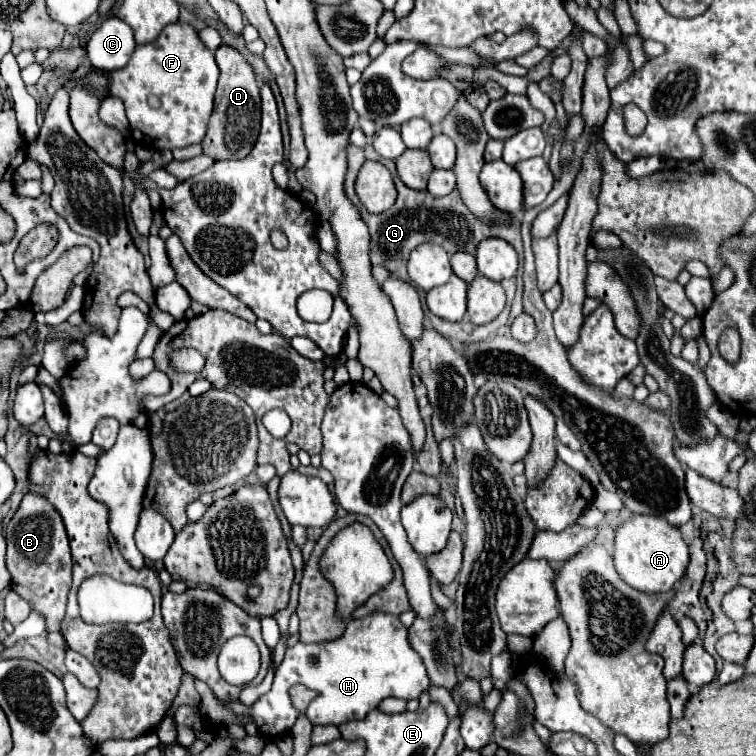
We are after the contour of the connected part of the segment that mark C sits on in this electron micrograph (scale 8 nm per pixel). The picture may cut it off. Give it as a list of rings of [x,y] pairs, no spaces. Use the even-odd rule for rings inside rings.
[[[107,18],[87,40],[87,56],[99,70],[119,70],[127,66],[135,52],[133,30],[119,18]]]

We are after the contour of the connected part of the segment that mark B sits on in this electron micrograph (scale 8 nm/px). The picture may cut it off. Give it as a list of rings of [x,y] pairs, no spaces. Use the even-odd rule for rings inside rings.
[[[27,492],[19,510],[5,528],[7,568],[11,572],[11,590],[23,596],[31,610],[47,618],[47,632],[57,632],[65,618],[67,594],[71,588],[71,552],[69,538],[57,508],[41,494]]]

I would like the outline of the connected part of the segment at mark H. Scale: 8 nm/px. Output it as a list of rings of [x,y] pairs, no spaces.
[[[371,612],[365,618],[359,620],[351,620],[347,624],[347,630],[343,632],[341,638],[337,640],[329,640],[329,642],[315,642],[315,644],[305,644],[305,642],[297,642],[295,646],[287,648],[283,662],[279,664],[277,672],[275,672],[275,680],[273,686],[267,694],[263,694],[253,706],[245,706],[239,700],[229,700],[229,702],[221,702],[225,708],[229,708],[235,716],[245,718],[249,722],[253,722],[259,728],[259,734],[263,738],[269,738],[269,732],[287,732],[293,728],[297,720],[297,711],[291,700],[289,700],[289,688],[293,684],[303,684],[307,688],[311,688],[313,692],[317,692],[315,700],[313,700],[307,710],[306,716],[313,726],[317,724],[345,724],[351,720],[361,720],[367,716],[367,712],[375,710],[385,698],[393,696],[393,698],[401,698],[401,700],[411,700],[411,698],[419,698],[419,694],[429,688],[429,676],[427,670],[423,666],[421,656],[413,650],[413,646],[409,644],[409,632],[403,626],[403,622],[399,620],[399,616],[391,614],[391,612]]]

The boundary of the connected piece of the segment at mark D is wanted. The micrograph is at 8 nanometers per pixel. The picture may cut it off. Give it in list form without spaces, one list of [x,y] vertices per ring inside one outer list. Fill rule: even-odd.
[[[219,46],[215,50],[215,60],[221,70],[221,76],[215,92],[215,108],[209,120],[209,128],[201,142],[203,154],[211,156],[213,160],[245,158],[259,136],[259,84],[255,80],[253,68],[235,48]]]

